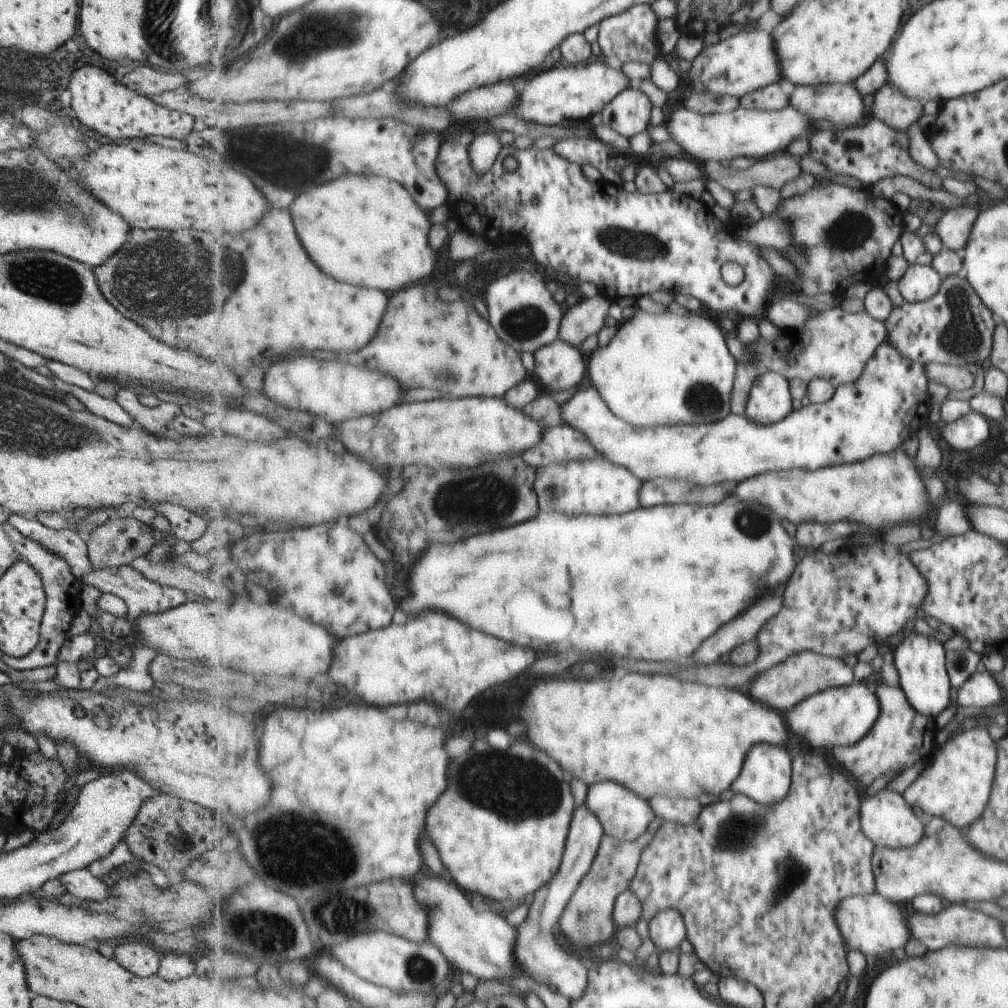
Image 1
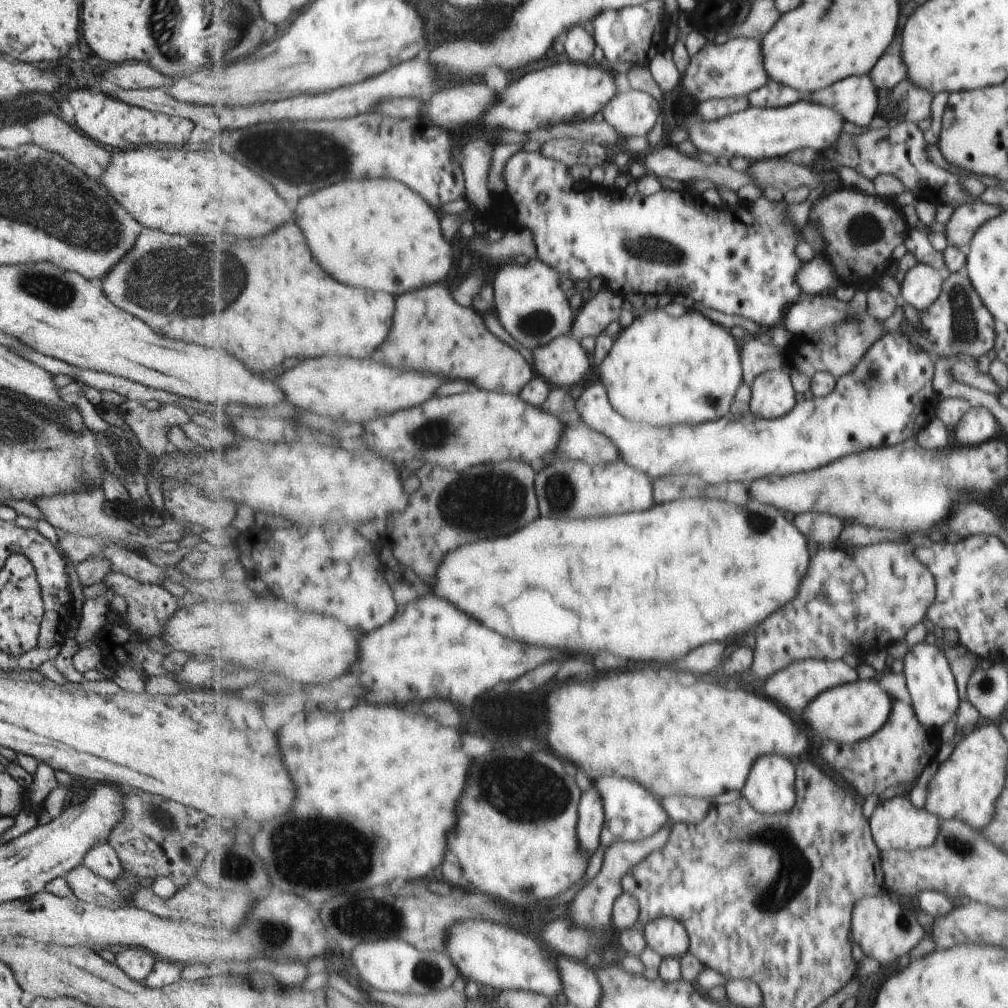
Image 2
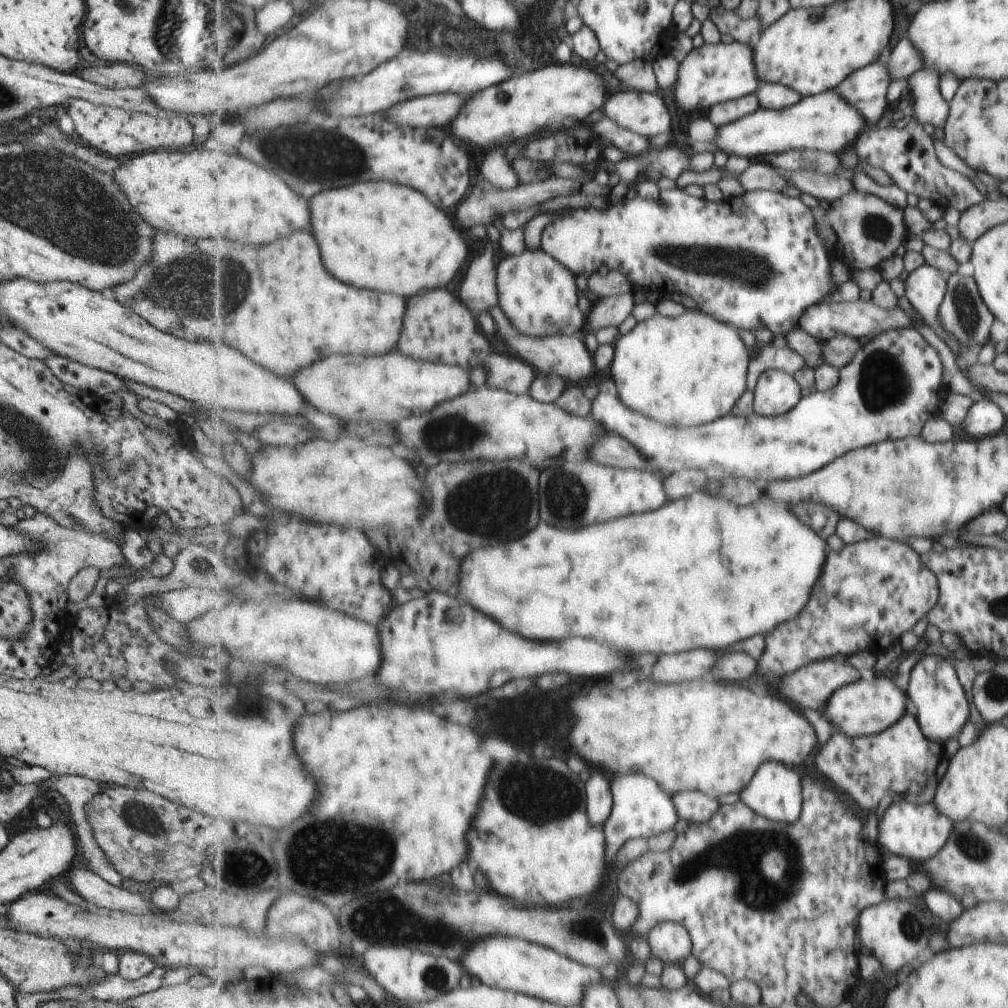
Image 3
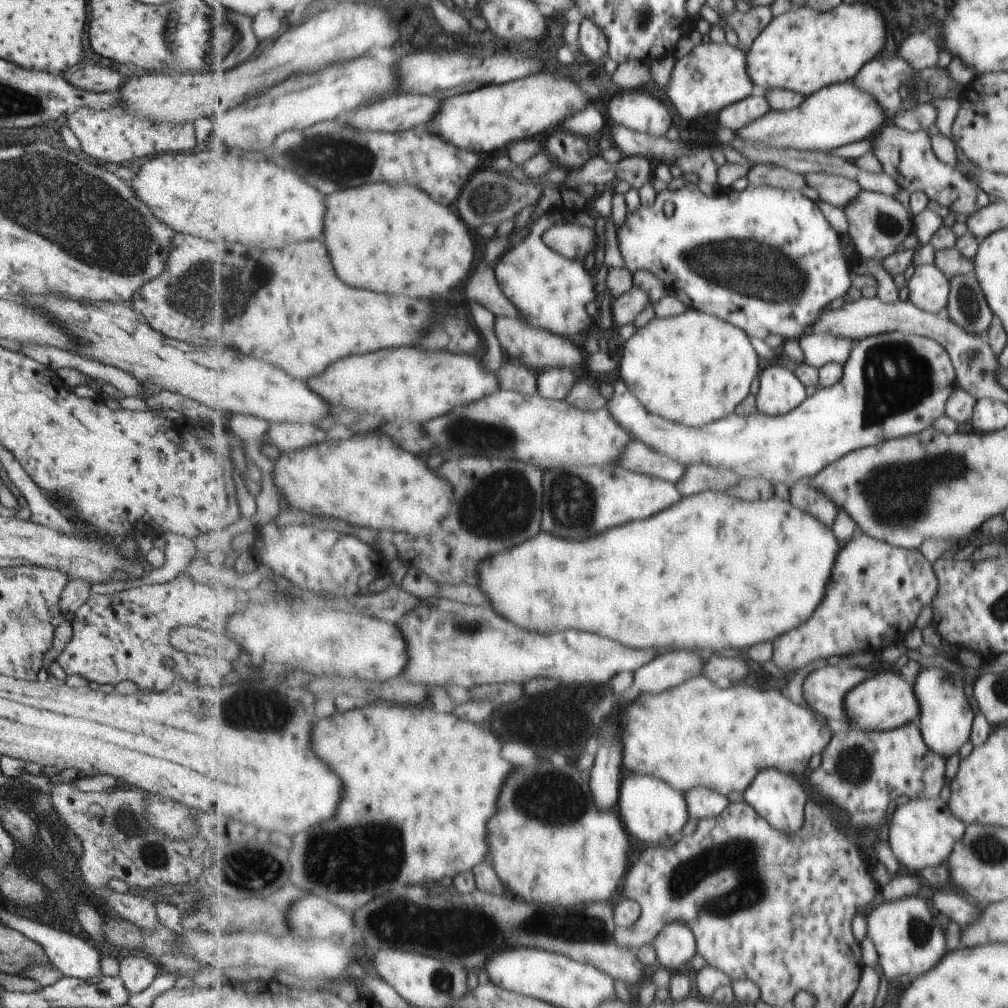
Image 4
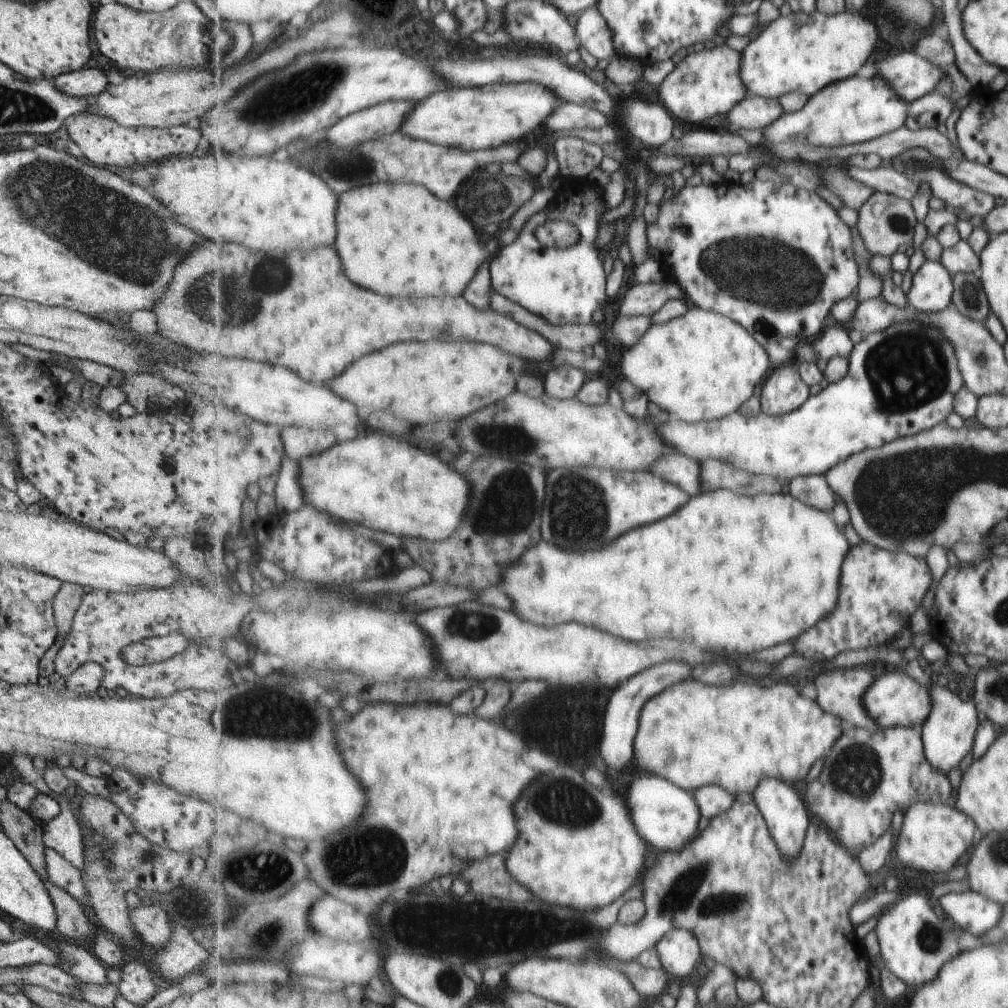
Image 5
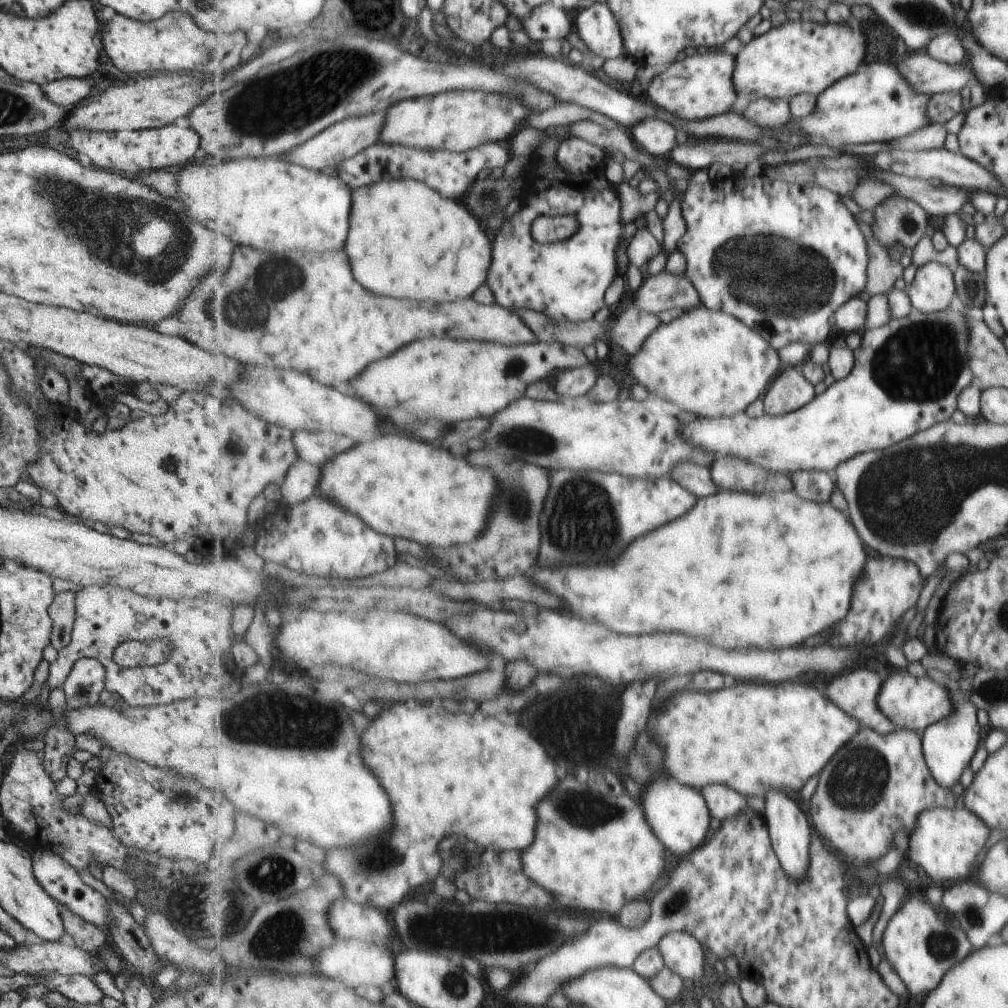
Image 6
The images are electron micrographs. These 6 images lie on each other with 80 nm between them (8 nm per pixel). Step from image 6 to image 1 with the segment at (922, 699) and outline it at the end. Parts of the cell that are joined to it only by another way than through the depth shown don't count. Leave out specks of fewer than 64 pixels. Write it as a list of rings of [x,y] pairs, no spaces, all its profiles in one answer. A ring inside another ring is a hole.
[[[861,681],[814,694],[785,714],[789,728],[811,748],[821,750],[835,746],[848,747],[856,745],[875,726],[881,714],[881,702],[876,697],[876,692]]]

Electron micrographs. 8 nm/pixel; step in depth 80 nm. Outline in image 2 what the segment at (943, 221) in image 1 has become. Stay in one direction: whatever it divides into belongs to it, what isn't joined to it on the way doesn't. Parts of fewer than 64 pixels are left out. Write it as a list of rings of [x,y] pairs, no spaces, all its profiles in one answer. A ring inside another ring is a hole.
[[[963,203],[953,208],[949,220],[944,224],[944,235],[948,244],[965,252],[975,229],[1000,210],[989,203]]]

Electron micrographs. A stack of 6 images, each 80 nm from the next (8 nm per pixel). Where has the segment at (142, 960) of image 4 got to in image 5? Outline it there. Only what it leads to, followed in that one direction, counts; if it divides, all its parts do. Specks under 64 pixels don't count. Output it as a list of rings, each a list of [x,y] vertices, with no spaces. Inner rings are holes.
[[[132,957],[123,961],[118,967],[119,980],[116,984],[120,996],[133,1004],[143,1004],[154,994],[155,984],[151,983],[151,976],[147,966]]]

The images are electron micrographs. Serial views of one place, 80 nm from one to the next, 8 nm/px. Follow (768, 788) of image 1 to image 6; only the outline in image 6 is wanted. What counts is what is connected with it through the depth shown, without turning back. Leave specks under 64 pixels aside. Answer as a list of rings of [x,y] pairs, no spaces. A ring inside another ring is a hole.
[[[769,789],[764,800],[764,817],[768,824],[773,848],[784,869],[798,881],[802,881],[809,870],[810,846],[812,845],[811,824],[803,808],[785,792]]]

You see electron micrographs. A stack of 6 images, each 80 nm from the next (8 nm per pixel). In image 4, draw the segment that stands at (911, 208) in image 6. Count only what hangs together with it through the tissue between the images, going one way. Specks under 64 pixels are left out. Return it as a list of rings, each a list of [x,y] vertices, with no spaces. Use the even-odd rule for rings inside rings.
[[[863,189],[861,196],[851,200],[851,204],[843,210],[848,221],[848,232],[859,250],[859,259],[883,261],[895,252],[895,244],[899,244],[911,232],[909,214],[895,197]]]

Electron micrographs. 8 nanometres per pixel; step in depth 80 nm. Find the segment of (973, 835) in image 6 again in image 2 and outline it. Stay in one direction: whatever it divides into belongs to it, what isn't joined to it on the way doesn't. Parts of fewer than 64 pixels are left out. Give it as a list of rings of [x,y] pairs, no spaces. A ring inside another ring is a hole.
[[[894,795],[877,803],[869,819],[877,846],[884,851],[912,851],[932,845],[936,841],[940,820],[925,809],[914,808],[906,796]]]

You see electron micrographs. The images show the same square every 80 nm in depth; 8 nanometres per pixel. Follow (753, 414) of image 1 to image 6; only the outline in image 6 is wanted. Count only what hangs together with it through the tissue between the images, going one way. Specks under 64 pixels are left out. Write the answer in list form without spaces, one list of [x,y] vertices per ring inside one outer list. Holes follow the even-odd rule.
[[[789,367],[766,390],[764,410],[770,415],[786,415],[807,406],[815,394],[815,385],[805,378],[801,367]]]

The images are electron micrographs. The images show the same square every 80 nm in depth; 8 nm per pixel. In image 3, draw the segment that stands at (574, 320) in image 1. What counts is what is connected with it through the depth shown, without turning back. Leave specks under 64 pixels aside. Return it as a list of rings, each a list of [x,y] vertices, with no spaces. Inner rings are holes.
[[[633,293],[619,294],[611,298],[603,298],[591,306],[587,315],[585,332],[597,333],[607,327],[621,326],[629,315],[634,316],[635,300]]]

